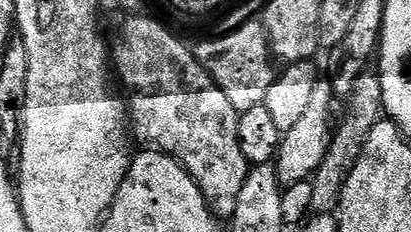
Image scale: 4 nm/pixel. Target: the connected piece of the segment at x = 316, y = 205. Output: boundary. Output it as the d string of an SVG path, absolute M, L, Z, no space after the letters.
M368 71L360 75L357 83L353 87L350 97L346 98L347 110L343 113L343 118L338 118L334 126L331 142L325 151L325 159L317 167L317 171L310 178L312 187L311 208L316 214L323 215L334 210L339 203L339 196L353 171L355 161L359 157L361 147L373 131L373 127L384 116L383 93L379 89L379 78L374 72Z

